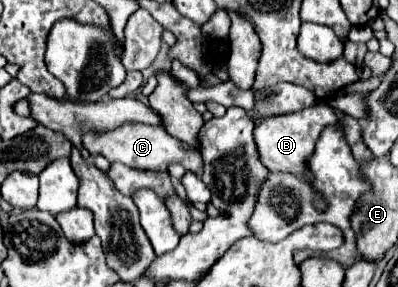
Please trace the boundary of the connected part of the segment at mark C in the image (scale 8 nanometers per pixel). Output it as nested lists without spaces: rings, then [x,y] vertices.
[[[123,124],[121,128],[103,134],[89,132],[89,136],[83,136],[83,146],[89,150],[89,154],[101,154],[109,162],[123,162],[131,168],[167,170],[167,166],[173,162],[179,162],[185,170],[193,170],[195,174],[201,174],[203,168],[203,158],[197,150],[181,144],[179,140],[169,136],[163,128],[153,128],[147,124]]]

